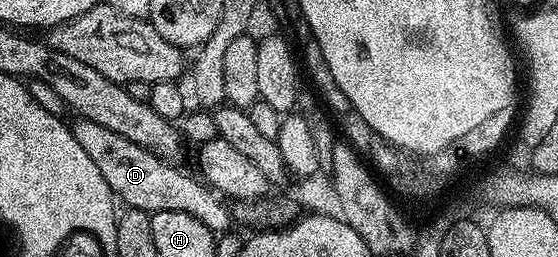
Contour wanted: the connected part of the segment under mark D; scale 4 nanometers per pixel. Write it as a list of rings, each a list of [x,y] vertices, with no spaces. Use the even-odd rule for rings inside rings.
[[[76,117],[74,121],[71,131],[77,144],[81,144],[81,148],[85,148],[86,154],[92,158],[93,164],[97,164],[101,176],[105,176],[105,184],[109,184],[112,194],[124,207],[148,212],[189,212],[189,216],[201,220],[201,224],[205,224],[205,228],[212,232],[227,232],[232,229],[233,214],[228,203],[194,173],[191,175],[178,170],[174,161],[157,157],[153,152],[141,148],[141,144],[125,140],[125,136],[117,136],[117,132],[101,128],[101,124],[93,124],[93,120]]]

